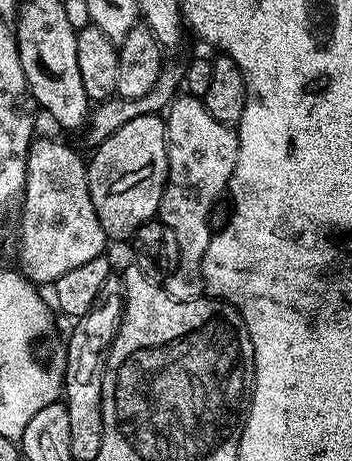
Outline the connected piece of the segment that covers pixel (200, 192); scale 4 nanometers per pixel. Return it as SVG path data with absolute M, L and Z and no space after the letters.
M186 92L169 103L163 117L169 175L165 181L159 221L171 235L172 241L173 238L177 241L177 254L181 257L177 262L177 271L167 275L163 285L175 300L186 302L203 294L199 267L211 237L209 213L220 200L221 193L224 195L229 189L237 167L239 140L236 129L230 123L215 120L200 97Z

